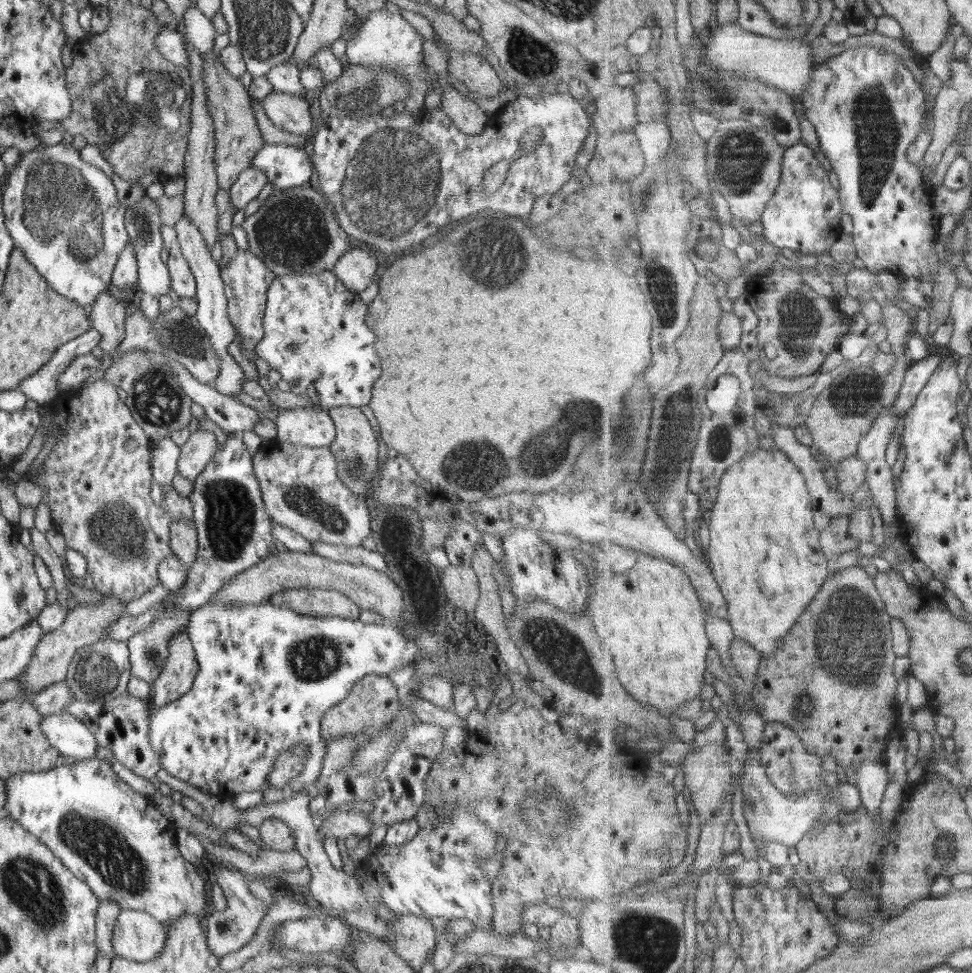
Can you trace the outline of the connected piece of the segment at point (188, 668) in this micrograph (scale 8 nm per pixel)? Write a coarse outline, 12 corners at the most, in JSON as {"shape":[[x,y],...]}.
{"shape":[[187,630],[168,642],[151,710],[188,692],[199,667]]}

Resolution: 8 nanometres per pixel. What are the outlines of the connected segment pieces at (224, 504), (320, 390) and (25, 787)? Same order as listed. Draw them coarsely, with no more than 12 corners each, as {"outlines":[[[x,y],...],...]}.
{"outlines":[[[240,434],[188,498],[196,560],[166,598],[192,612],[274,546]],[[334,271],[275,277],[255,348],[320,407],[382,374],[367,305]],[[104,759],[6,779],[6,815],[101,900],[205,915],[175,827]]]}

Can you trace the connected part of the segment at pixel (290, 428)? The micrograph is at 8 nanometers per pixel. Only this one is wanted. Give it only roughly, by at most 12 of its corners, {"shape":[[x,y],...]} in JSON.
{"shape":[[317,407],[279,410],[277,440],[329,448],[332,418]]}

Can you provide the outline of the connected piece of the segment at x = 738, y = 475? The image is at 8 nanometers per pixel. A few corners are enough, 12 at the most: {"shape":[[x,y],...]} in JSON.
{"shape":[[781,449],[722,477],[707,558],[766,655],[834,574]]}

